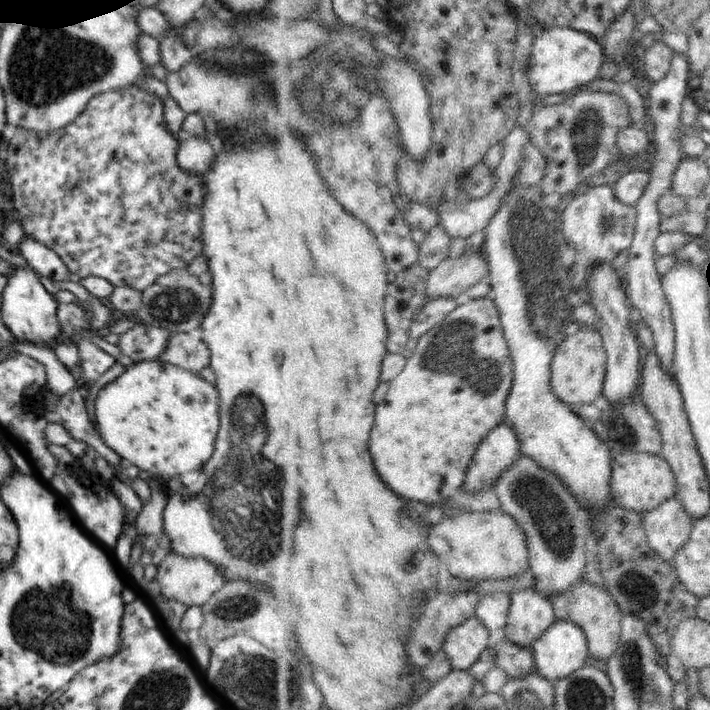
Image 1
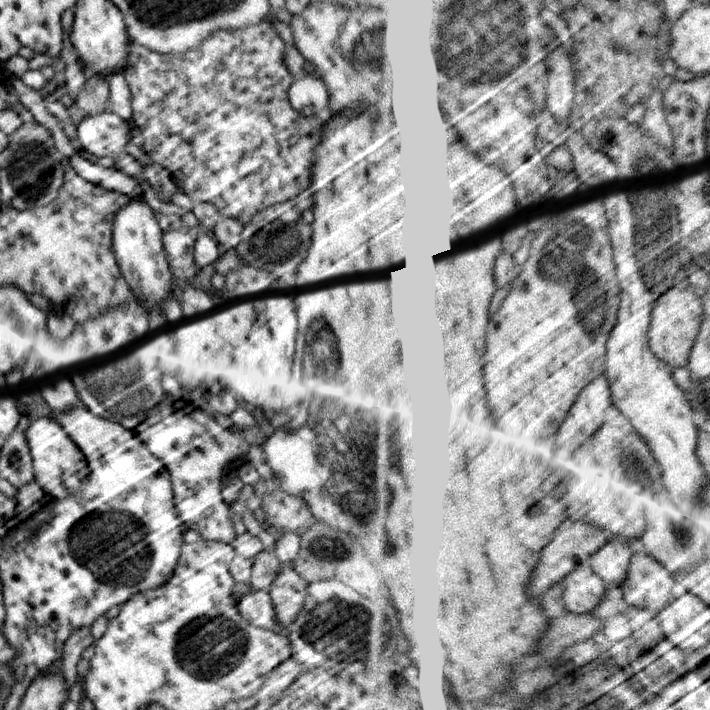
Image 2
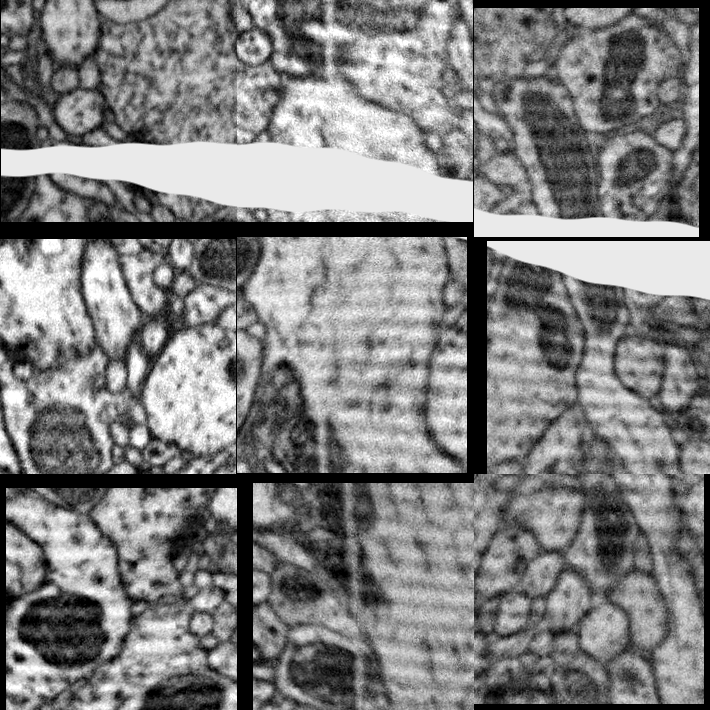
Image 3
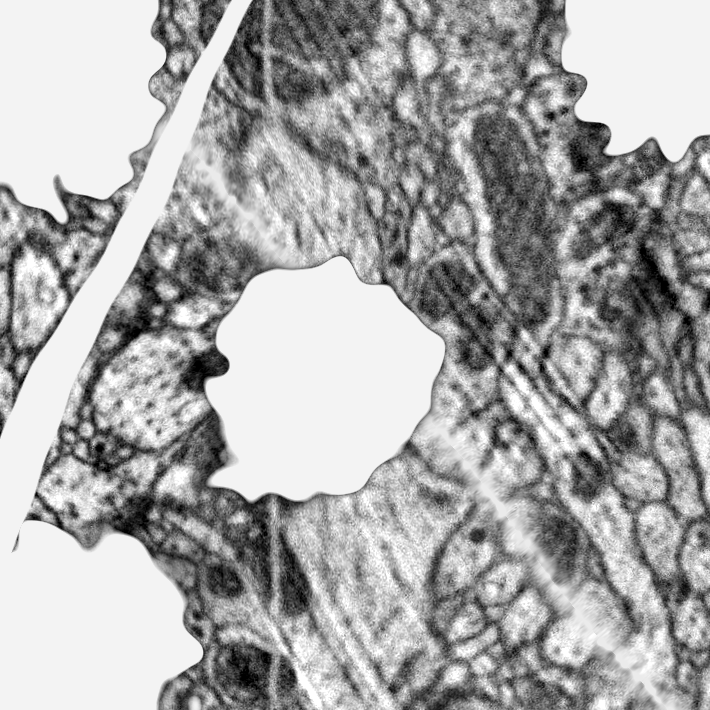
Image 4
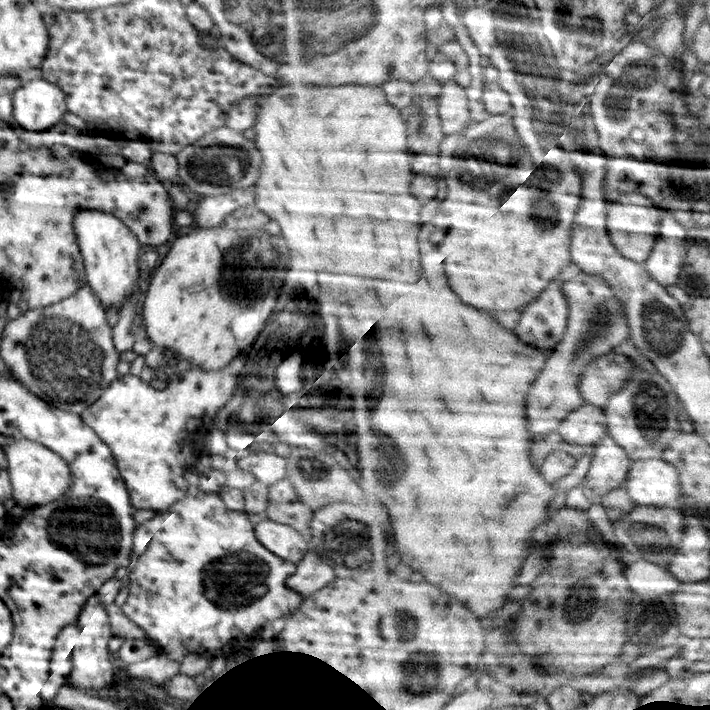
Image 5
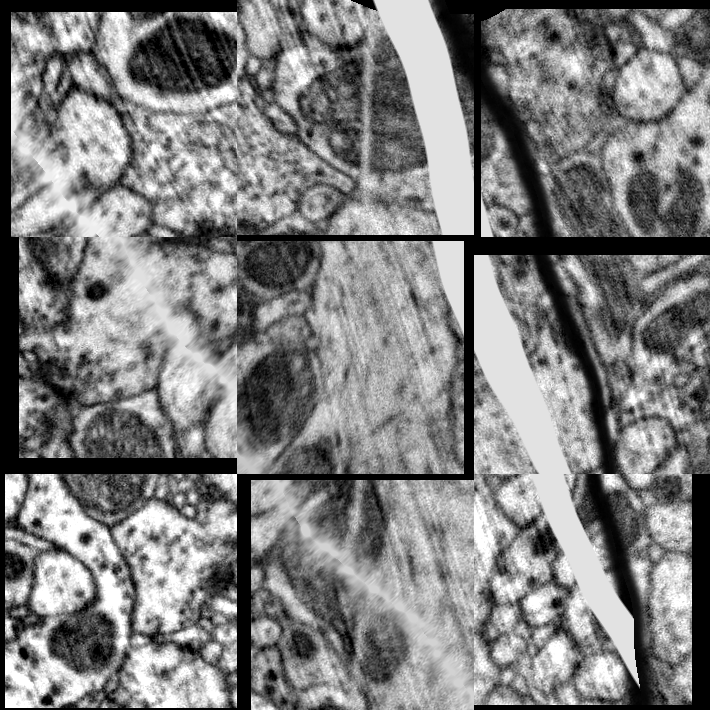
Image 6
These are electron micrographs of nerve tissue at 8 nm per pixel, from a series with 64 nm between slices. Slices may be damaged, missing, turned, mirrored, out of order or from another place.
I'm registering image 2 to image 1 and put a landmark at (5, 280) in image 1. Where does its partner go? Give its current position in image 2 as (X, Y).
(115, 195)

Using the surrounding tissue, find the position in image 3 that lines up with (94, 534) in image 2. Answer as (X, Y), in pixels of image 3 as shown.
(45, 618)

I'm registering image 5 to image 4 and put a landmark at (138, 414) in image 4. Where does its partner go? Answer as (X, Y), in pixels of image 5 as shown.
(191, 327)

